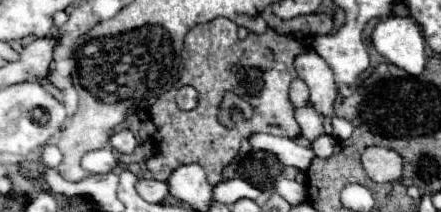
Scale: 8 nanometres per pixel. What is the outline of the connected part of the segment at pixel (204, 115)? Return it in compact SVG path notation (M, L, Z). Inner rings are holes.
M217 17L217 19L209 21L209 23L195 25L187 33L187 37L185 37L185 59L187 61L185 61L181 79L167 93L163 93L151 105L151 111L149 111L151 121L157 127L157 131L153 135L155 151L157 153L147 159L147 169L153 173L153 179L167 181L169 173L177 165L183 165L183 163L199 163L199 165L203 165L203 169L207 173L207 181L211 185L217 185L221 181L221 171L237 157L239 147L241 147L241 141L245 137L255 135L255 133L269 133L269 135L291 137L291 139L293 137L299 137L301 135L301 127L295 121L295 107L293 107L293 103L289 99L289 85L291 85L293 79L297 79L295 67L293 67L295 57L297 55L303 55L303 53L307 53L311 49L313 49L313 39L299 39L295 35L281 35L281 33L277 33L273 29L267 29L263 35L249 33L247 39L239 39L237 37L237 23L233 23L231 19L225 19L225 17ZM183 85L191 85L199 93L199 103L191 111L183 111L175 103L177 89L183 87ZM225 91L233 91L235 95L239 95L241 99L245 99L253 107L255 117L251 119L249 127L245 127L245 131L233 131L233 129L227 129L221 123L217 123L217 109L221 105L221 99L223 99L223 93Z

